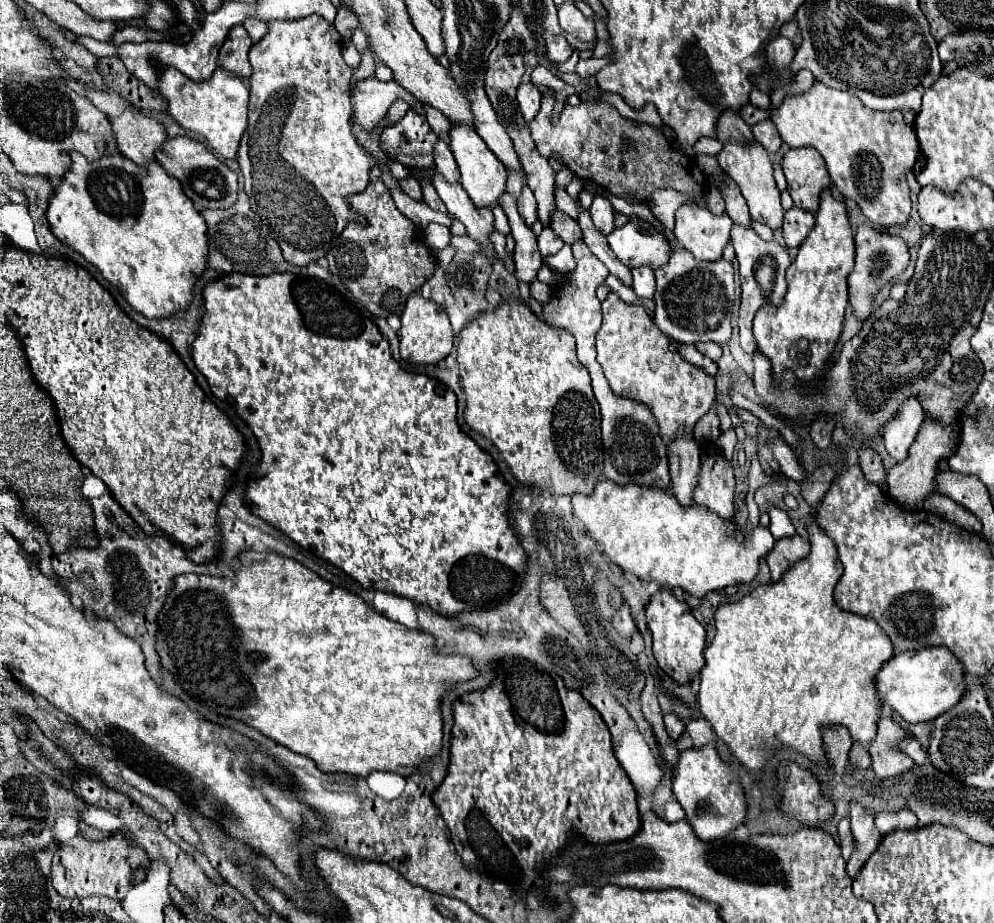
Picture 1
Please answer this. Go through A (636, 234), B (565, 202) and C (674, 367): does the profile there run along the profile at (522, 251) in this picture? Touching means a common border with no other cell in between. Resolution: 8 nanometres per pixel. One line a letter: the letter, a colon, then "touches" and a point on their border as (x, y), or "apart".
A: apart
B: apart
C: apart

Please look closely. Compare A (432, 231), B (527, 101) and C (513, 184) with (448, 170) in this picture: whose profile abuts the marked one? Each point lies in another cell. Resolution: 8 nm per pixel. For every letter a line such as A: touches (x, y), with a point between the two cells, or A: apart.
A: apart
B: apart
C: apart

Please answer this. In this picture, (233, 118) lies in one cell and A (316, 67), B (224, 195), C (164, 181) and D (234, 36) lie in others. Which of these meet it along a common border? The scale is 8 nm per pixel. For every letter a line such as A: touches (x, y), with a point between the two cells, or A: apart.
A: touches (247, 119)
B: touches (215, 153)
C: apart
D: touches (232, 72)

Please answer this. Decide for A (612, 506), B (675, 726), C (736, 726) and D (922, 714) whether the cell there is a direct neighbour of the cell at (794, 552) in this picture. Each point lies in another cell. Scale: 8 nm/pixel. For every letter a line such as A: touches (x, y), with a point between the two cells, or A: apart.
A: touches (771, 549)
B: apart
C: touches (796, 562)
D: apart

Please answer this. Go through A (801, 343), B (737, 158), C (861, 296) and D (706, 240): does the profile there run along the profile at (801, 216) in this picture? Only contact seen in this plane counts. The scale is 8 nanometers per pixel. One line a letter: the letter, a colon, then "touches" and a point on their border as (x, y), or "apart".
A: touches (808, 234)
B: touches (782, 219)
C: apart
D: apart

